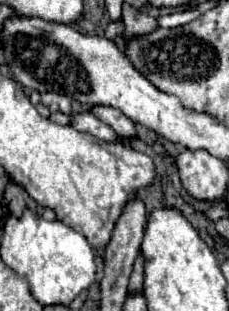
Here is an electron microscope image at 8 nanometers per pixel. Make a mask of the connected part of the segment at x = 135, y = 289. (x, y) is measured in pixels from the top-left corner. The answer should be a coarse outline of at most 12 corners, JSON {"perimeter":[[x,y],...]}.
{"perimeter":[[138,253],[128,289],[140,293],[144,259]]}

